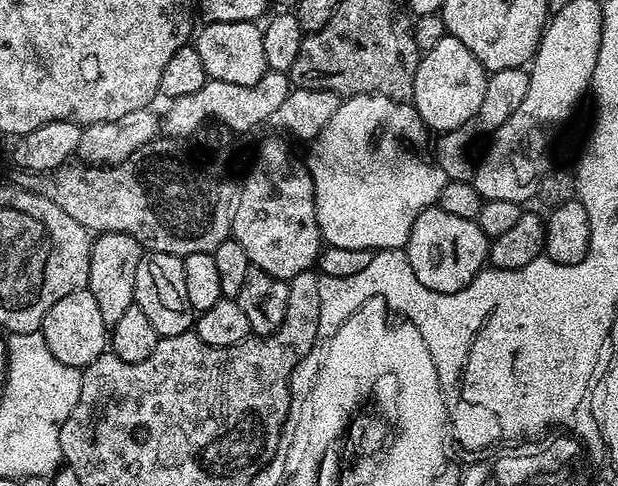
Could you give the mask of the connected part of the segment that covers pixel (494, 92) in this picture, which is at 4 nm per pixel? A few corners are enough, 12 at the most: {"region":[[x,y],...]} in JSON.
{"region":[[524,68],[489,73],[479,111],[436,138],[448,180],[473,180],[473,152],[523,103]]}

